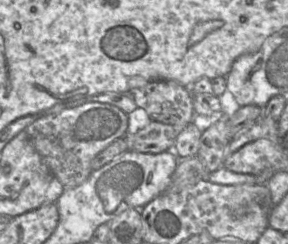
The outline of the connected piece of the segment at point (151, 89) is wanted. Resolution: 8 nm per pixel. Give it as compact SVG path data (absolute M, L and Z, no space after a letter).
M150 81L130 95L153 121L172 125L179 131L192 123L195 111L190 88L175 81Z

